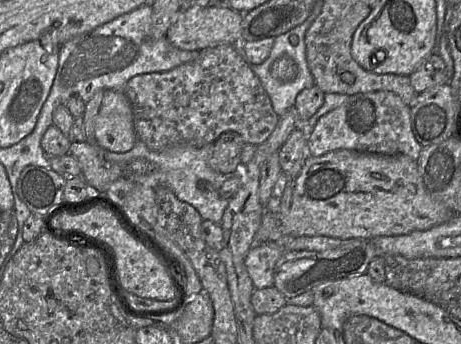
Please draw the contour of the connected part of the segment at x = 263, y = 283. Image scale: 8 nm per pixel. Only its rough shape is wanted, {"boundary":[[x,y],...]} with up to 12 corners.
{"boundary":[[277,243],[249,250],[245,267],[255,290],[274,287],[286,252]]}

